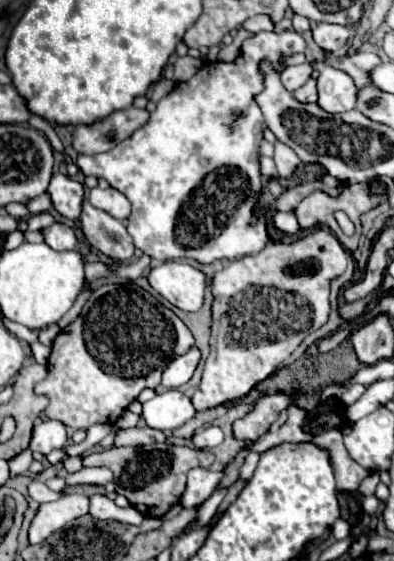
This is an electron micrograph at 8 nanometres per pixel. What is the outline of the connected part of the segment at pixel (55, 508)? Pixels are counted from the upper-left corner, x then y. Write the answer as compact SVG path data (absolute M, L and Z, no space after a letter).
M68 494L56 502L42 504L30 526L30 544L42 544L52 532L60 530L68 520L76 520L88 514L90 500L80 494Z

